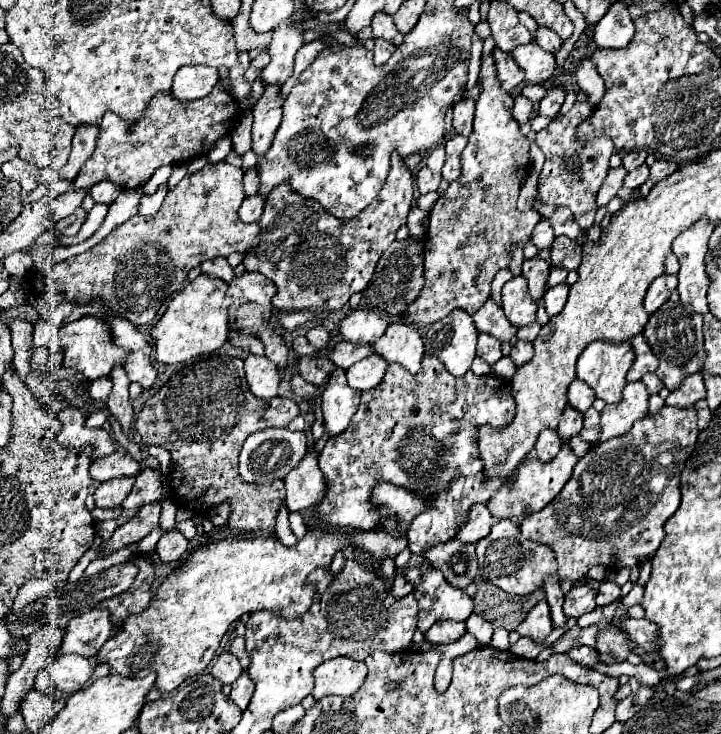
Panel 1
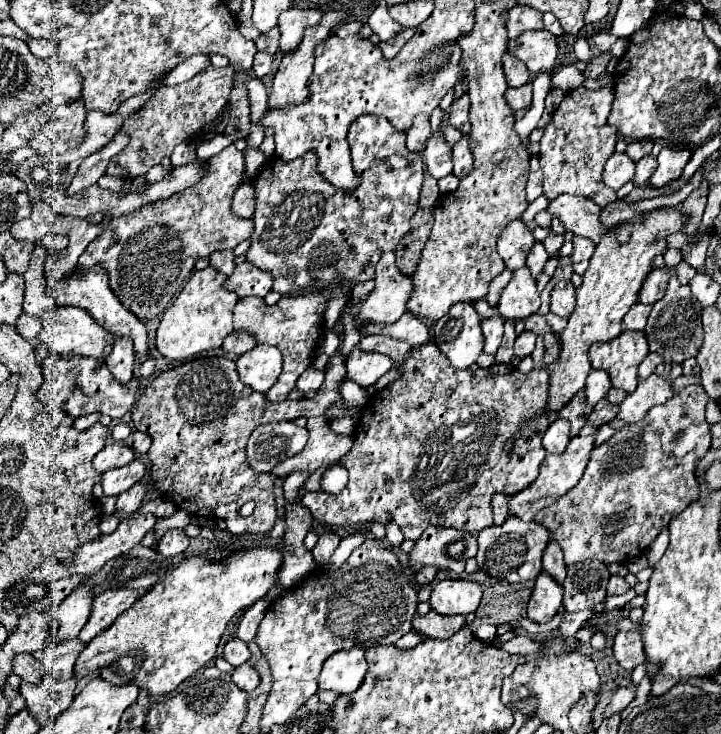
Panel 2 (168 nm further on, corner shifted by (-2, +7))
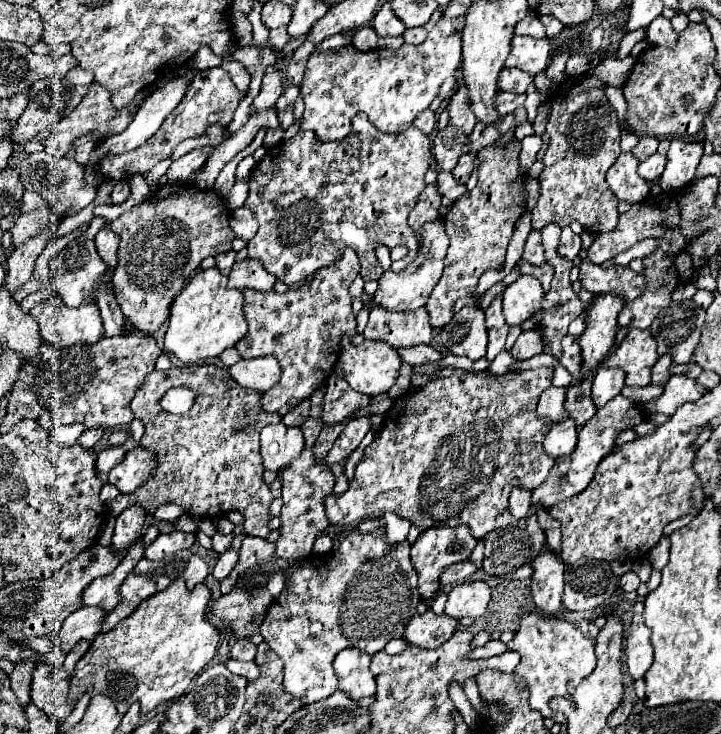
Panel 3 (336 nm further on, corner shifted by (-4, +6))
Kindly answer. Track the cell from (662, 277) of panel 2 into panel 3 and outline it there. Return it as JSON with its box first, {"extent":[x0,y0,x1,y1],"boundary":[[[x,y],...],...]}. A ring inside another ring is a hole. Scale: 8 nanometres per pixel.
{"extent":[580,259,644,301],"boundary":[[[584,259],[580,265],[580,281],[582,287],[592,293],[612,293],[626,301],[636,299],[640,289],[644,289],[644,277],[634,273],[630,267],[612,265],[604,269],[588,259]]]}

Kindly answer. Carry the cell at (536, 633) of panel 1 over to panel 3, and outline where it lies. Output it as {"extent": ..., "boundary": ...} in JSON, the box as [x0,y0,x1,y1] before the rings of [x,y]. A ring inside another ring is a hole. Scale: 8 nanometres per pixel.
{"extent":[532,549,564,615],"boundary":[[[544,549],[534,561],[532,597],[544,615],[556,615],[562,607],[564,561],[550,549]]]}

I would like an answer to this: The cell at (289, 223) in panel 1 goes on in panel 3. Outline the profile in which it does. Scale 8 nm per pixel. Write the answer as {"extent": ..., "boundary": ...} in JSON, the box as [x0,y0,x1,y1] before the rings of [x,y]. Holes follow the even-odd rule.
{"extent":[248,113,430,287],"boundary":[[[364,113],[352,119],[352,131],[342,141],[322,143],[312,131],[300,131],[288,141],[268,149],[248,179],[248,207],[258,219],[258,233],[248,241],[248,257],[258,259],[264,267],[282,279],[288,287],[312,277],[318,269],[330,265],[344,247],[356,251],[360,259],[360,275],[364,281],[380,279],[384,269],[378,265],[374,249],[378,243],[394,249],[396,245],[418,251],[416,233],[408,225],[408,213],[414,209],[418,195],[426,187],[424,175],[430,169],[430,139],[416,127],[396,135],[380,133]]]}

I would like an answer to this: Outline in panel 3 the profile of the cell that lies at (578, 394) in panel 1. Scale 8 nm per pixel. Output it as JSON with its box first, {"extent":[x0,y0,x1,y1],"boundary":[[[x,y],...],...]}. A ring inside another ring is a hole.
{"extent":[592,367,626,407],"boundary":[[[600,367],[596,371],[594,377],[594,385],[592,385],[592,401],[596,407],[604,407],[610,399],[614,399],[616,395],[620,395],[622,387],[624,387],[624,379],[626,373],[620,367]]]}

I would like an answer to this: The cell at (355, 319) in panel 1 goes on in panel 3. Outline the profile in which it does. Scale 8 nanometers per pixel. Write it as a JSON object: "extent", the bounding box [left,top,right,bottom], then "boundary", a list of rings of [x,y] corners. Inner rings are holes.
{"extent":[374,219,450,311],"boundary":[[[442,219],[426,223],[420,229],[418,237],[420,237],[420,251],[418,251],[416,259],[406,269],[402,269],[400,273],[384,271],[380,279],[378,279],[378,289],[374,293],[376,305],[380,305],[384,309],[396,309],[396,311],[414,311],[414,309],[426,305],[434,285],[442,277],[442,269],[444,269],[442,259],[446,255],[446,249],[450,245],[450,241],[448,241],[448,235],[446,235]]]}

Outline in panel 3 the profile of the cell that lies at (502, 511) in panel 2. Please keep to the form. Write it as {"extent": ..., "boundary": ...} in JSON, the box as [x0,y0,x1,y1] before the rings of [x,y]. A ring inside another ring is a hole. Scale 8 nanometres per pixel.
{"extent":[510,489,532,517],"boundary":[[[514,489],[510,495],[510,513],[514,517],[528,517],[530,513],[530,497],[532,497],[532,489]]]}

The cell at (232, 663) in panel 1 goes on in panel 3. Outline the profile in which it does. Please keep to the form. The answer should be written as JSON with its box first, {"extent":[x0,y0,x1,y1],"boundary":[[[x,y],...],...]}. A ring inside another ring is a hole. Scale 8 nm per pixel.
{"extent":[230,639,256,661],"boundary":[[[240,639],[232,645],[230,657],[240,659],[240,661],[252,661],[256,657],[256,645],[250,639]]]}

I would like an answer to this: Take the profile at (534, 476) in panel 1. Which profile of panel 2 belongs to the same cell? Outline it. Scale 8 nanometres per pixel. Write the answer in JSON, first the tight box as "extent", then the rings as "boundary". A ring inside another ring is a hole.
{"extent":[508,398,618,522],"boundary":[[[602,398],[602,400],[594,406],[594,410],[590,412],[590,420],[586,420],[586,426],[570,440],[568,448],[566,448],[562,454],[548,454],[548,456],[544,458],[544,462],[540,464],[540,474],[538,474],[538,478],[536,478],[528,488],[524,488],[524,490],[520,490],[520,492],[516,492],[516,494],[510,496],[510,500],[508,500],[510,514],[518,516],[520,520],[530,522],[530,520],[536,516],[538,510],[542,510],[544,506],[550,506],[550,504],[556,502],[560,496],[564,496],[572,486],[576,486],[578,480],[582,478],[582,472],[584,472],[586,464],[588,464],[590,450],[594,448],[594,432],[596,432],[596,428],[602,426],[602,424],[606,424],[606,422],[610,422],[610,420],[616,416],[616,412],[618,412],[618,406],[612,406],[608,400]]]}

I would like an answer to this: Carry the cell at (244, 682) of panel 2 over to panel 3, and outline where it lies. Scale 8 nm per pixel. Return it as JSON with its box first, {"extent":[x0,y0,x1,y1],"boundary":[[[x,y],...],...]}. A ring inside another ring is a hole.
{"extent":[226,659,260,681],"boundary":[[[228,659],[228,661],[226,661],[226,667],[228,667],[234,675],[242,675],[242,677],[246,677],[248,681],[254,681],[254,679],[258,677],[258,673],[260,673],[260,669],[258,669],[258,665],[256,665],[254,661]]]}

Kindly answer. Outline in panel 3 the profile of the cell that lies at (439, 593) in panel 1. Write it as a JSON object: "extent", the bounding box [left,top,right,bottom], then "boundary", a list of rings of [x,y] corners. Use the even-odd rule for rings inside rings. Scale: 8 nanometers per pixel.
{"extent":[446,581,492,619],"boundary":[[[482,581],[456,585],[448,593],[446,615],[452,619],[462,619],[462,617],[478,619],[480,615],[484,615],[486,607],[490,603],[490,593],[492,593],[490,587]]]}

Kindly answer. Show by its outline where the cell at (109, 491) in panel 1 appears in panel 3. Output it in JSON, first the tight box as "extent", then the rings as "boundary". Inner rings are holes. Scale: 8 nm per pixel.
{"extent":[108,445,156,493],"boundary":[[[138,445],[130,449],[124,461],[108,473],[108,481],[120,493],[132,493],[140,485],[144,485],[154,471],[156,471],[156,453]]]}

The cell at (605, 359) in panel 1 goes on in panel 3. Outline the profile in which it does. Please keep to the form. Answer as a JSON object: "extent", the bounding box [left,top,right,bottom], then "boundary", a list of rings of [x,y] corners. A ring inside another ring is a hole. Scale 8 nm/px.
{"extent":[602,329,660,387],"boundary":[[[630,329],[626,339],[620,343],[620,349],[612,353],[602,365],[620,367],[626,371],[626,385],[646,387],[650,385],[650,371],[660,359],[656,353],[656,341],[650,331]]]}

